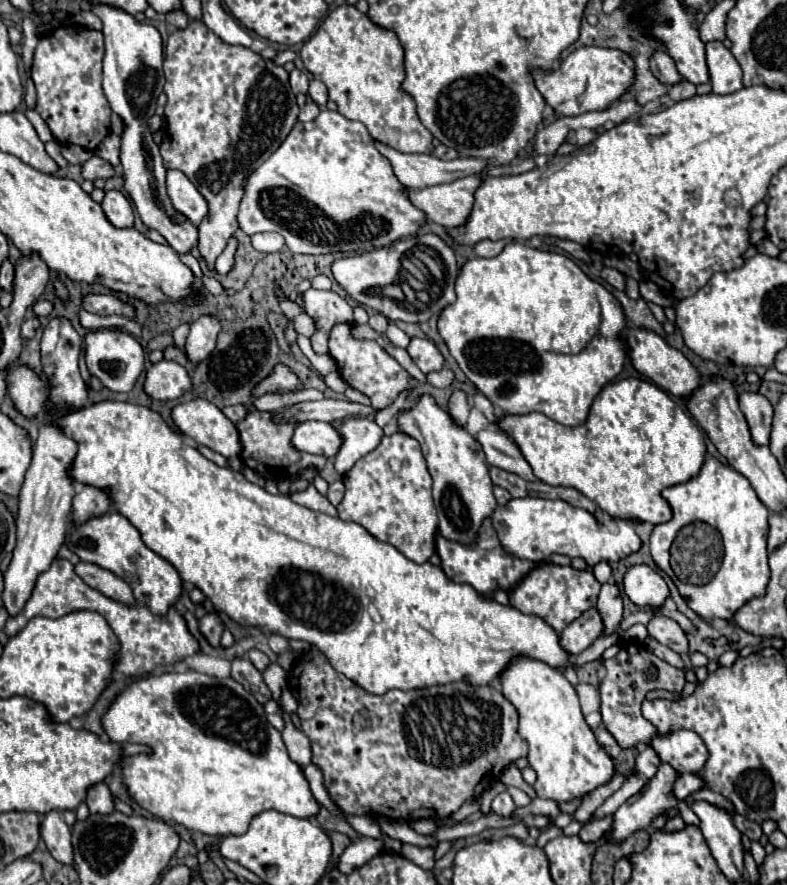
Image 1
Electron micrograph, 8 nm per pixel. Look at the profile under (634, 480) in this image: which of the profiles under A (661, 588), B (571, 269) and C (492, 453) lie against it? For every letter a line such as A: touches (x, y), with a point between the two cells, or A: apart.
A: apart
B: touches (558, 421)
C: touches (518, 449)

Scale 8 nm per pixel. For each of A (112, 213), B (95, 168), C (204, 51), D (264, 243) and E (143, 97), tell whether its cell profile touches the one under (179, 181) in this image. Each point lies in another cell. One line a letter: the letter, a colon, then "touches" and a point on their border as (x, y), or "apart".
A: apart
B: apart
C: touches (196, 189)
D: apart
E: touches (174, 207)

